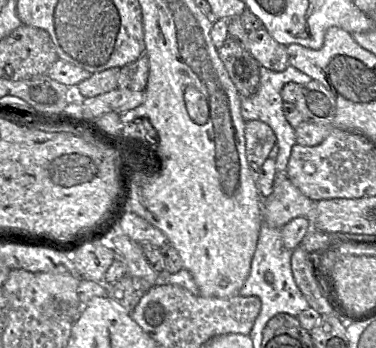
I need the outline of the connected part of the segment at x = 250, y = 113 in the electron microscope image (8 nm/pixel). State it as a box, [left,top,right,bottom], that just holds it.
[240,65,311,172]

